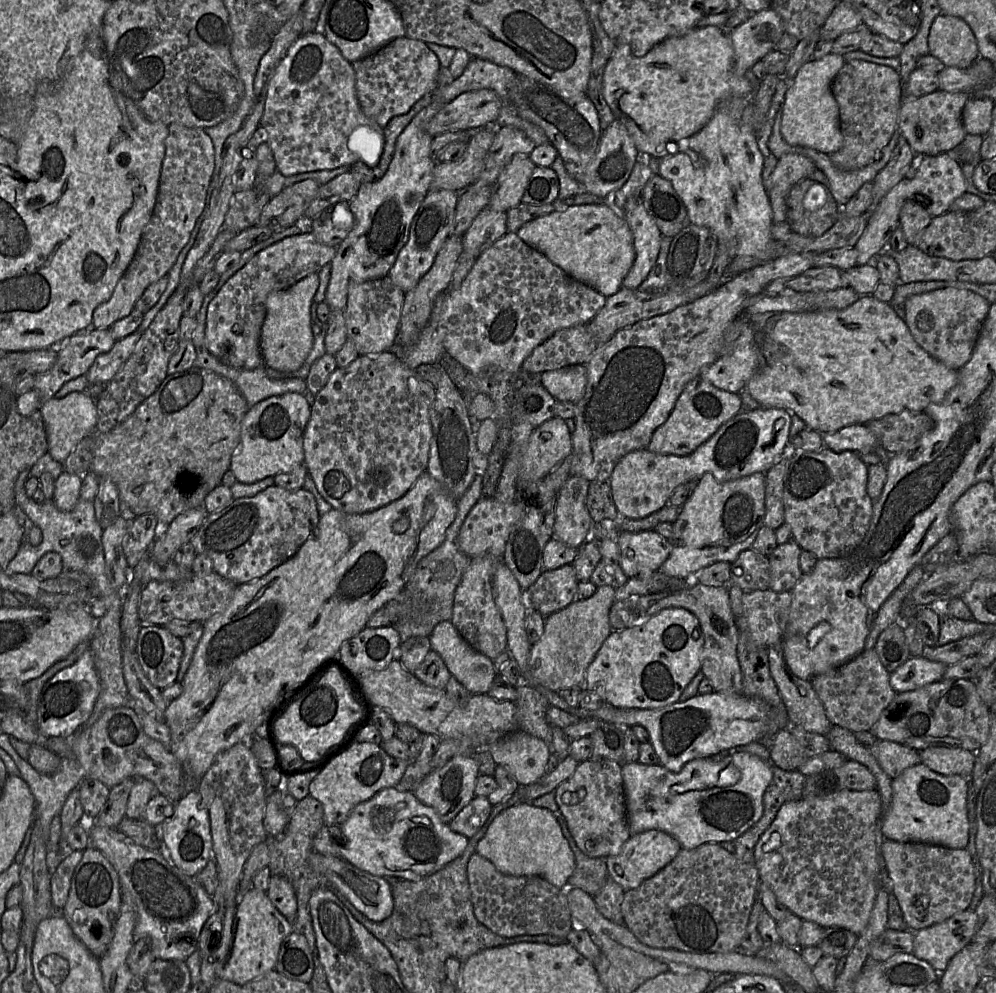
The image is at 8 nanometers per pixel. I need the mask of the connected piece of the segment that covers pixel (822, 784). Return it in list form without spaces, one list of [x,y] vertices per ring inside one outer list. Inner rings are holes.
[[[846,760],[842,765],[805,776],[802,797],[822,797],[840,790],[874,790],[876,780],[865,765]]]

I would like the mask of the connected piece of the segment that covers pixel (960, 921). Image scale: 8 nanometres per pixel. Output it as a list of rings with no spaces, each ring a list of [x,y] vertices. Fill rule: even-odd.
[[[975,910],[958,912],[940,923],[914,932],[913,954],[927,961],[940,975],[955,954],[973,940],[976,929]]]

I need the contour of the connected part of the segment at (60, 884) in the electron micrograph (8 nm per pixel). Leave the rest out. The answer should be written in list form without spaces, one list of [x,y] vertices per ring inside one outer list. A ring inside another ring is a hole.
[[[83,851],[70,852],[51,876],[52,902],[56,909],[65,907],[71,888],[71,879],[82,856]]]

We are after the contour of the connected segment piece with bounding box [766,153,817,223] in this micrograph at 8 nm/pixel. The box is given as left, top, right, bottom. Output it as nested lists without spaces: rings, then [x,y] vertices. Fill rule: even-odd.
[[[787,153],[778,159],[766,189],[773,211],[773,223],[786,221],[786,196],[790,188],[808,177],[815,168],[810,158],[799,153]]]

